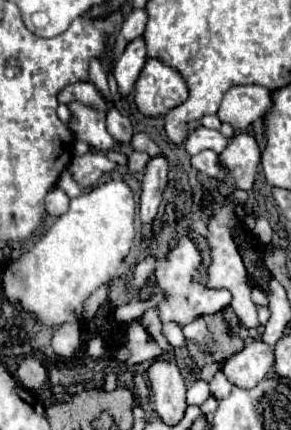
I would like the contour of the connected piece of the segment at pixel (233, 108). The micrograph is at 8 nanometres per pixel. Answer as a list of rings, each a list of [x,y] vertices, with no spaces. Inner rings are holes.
[[[236,85],[224,95],[218,117],[222,123],[230,123],[234,129],[242,131],[262,117],[270,107],[270,89],[260,85]]]

